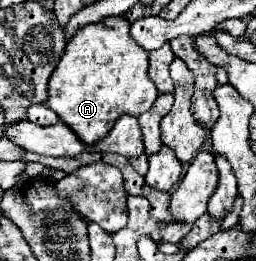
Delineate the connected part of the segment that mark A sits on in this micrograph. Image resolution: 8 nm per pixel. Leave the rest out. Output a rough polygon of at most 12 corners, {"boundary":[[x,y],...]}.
{"boundary":[[124,16],[78,28],[48,106],[86,144],[158,90]]}

